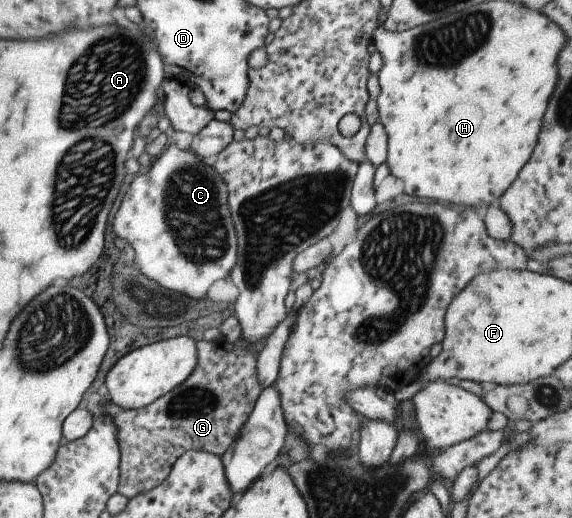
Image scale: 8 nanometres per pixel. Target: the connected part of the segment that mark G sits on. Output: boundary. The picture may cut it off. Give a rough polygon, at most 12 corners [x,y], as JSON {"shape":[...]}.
{"shape":[[197,342],[197,367],[143,409],[105,399],[118,493],[161,485],[187,451],[220,457],[262,392],[260,350]]}

